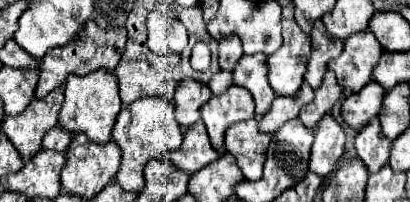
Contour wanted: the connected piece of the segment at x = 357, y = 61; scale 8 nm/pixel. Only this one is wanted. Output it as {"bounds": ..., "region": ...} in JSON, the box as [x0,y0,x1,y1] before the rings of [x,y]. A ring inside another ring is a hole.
{"bounds":[328,31,382,91],"region":[[[370,31],[356,33],[344,41],[342,55],[330,61],[328,69],[336,73],[338,85],[360,91],[372,79],[372,69],[378,65],[380,55],[382,45],[378,45],[378,39]]]}

